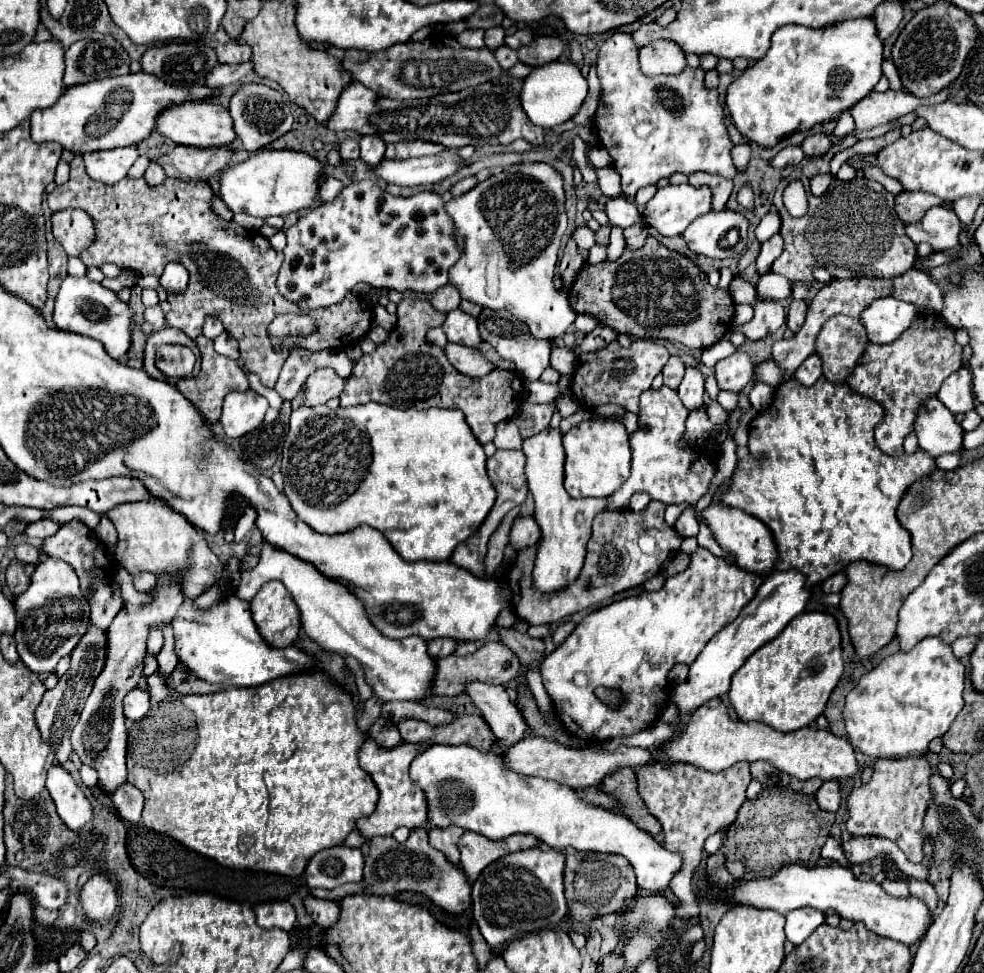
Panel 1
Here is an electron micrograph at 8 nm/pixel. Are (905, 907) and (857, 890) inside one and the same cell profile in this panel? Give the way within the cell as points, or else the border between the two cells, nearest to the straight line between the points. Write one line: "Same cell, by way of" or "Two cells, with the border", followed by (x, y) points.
Same cell, by way of (876, 911)

